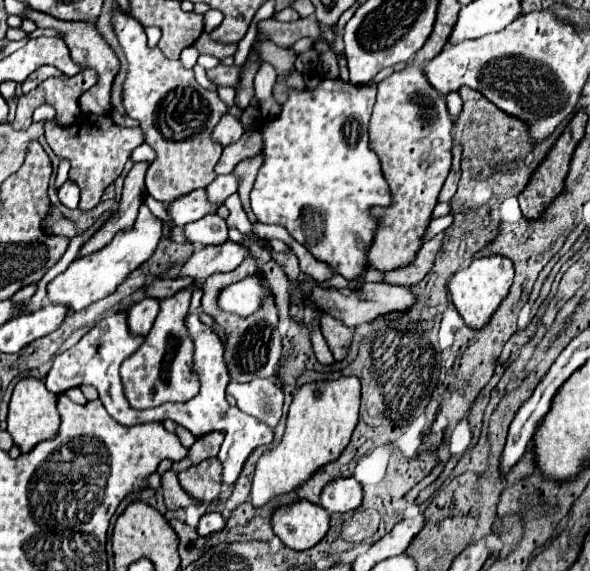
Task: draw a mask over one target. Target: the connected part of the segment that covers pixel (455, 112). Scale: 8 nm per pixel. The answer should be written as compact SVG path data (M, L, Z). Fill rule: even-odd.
M451 93L451 95L447 97L447 109L449 109L451 117L453 117L453 123L457 121L459 113L461 113L461 107L463 107L463 101L461 101L459 93Z

